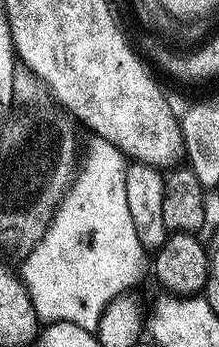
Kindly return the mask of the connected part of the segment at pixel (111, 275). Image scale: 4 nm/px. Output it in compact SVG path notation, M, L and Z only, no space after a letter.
M93 136L85 146L79 169L58 203L41 241L20 263L20 277L29 290L31 304L42 323L70 322L79 328L96 331L108 304L121 294L132 291L133 285L147 274L147 252L135 236L131 211L127 209L127 159L107 140Z

